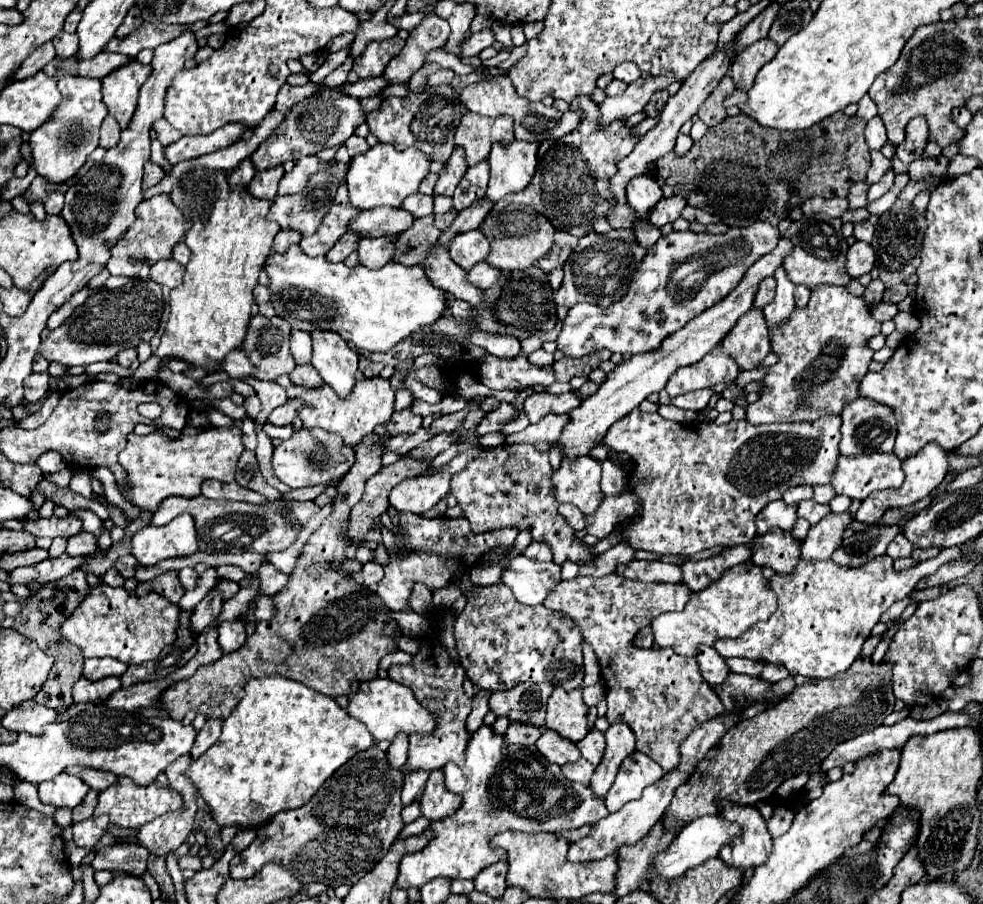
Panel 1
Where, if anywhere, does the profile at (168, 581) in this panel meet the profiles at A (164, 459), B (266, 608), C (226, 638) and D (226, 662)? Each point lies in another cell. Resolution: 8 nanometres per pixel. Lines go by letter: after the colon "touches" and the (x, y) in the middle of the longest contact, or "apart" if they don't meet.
A: apart
B: apart
C: apart
D: apart

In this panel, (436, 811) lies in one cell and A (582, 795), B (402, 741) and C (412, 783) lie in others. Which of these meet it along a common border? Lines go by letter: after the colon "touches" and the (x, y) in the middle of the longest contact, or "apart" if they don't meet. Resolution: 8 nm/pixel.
A: touches (451, 791)
B: apart
C: touches (425, 786)

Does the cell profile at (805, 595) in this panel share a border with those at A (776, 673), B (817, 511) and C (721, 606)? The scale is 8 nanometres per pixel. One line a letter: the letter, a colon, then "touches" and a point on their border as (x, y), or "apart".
A: touches (778, 664)
B: apart
C: touches (759, 620)

